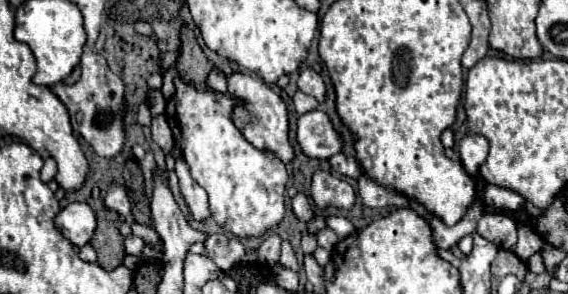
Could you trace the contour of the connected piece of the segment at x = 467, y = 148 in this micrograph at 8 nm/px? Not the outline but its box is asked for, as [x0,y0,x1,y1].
[458,135,490,175]

